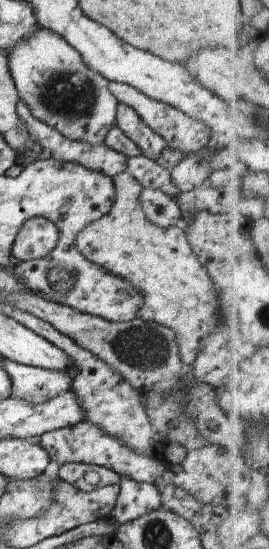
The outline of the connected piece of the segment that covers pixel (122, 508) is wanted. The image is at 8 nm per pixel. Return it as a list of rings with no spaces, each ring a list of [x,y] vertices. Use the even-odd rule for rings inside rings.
[[[121,477],[119,487],[110,513],[116,525],[133,521],[151,510],[161,508],[160,493],[155,485]]]

